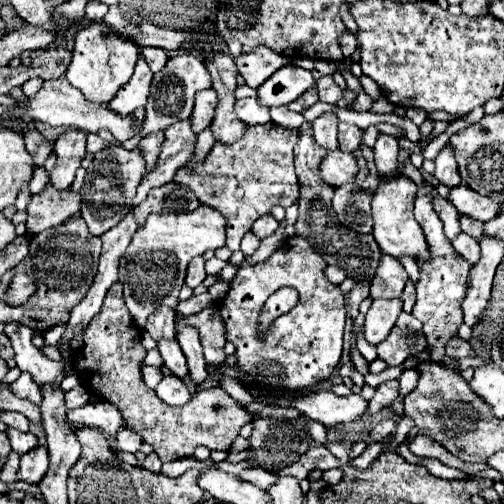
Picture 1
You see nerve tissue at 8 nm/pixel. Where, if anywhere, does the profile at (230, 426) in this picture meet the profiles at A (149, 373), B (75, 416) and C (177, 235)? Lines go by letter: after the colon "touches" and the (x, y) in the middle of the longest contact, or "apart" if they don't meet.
A: touches (143, 378)
B: touches (112, 404)
C: touches (127, 306)

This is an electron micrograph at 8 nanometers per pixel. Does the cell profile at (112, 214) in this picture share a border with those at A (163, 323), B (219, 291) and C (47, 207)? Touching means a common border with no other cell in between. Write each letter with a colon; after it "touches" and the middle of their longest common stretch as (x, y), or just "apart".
A: apart
B: apart
C: touches (79, 201)

